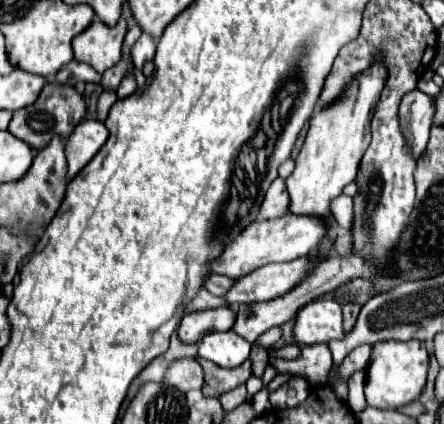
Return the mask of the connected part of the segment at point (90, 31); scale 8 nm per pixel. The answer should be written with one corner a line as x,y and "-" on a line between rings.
121,18
113,28
93,20
77,38
73,38
75,60
93,66
99,74
113,68
121,60
121,46
127,24

